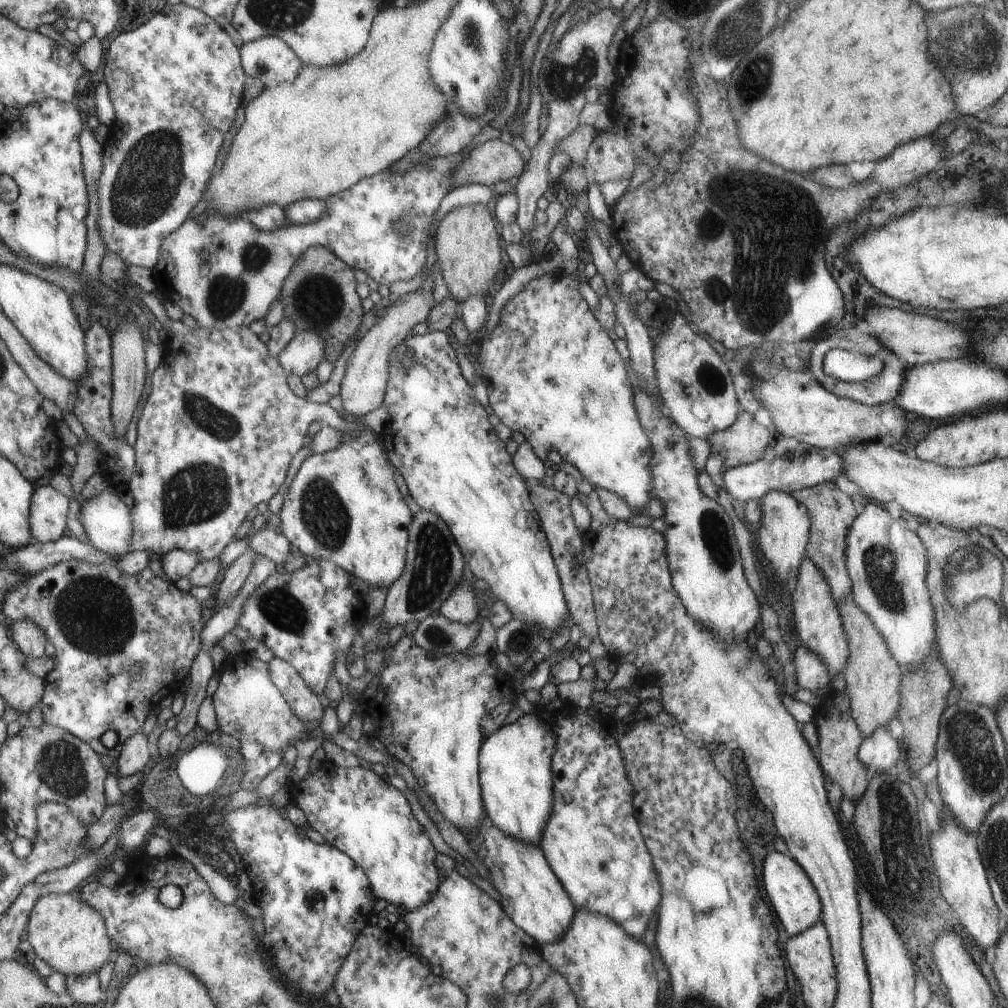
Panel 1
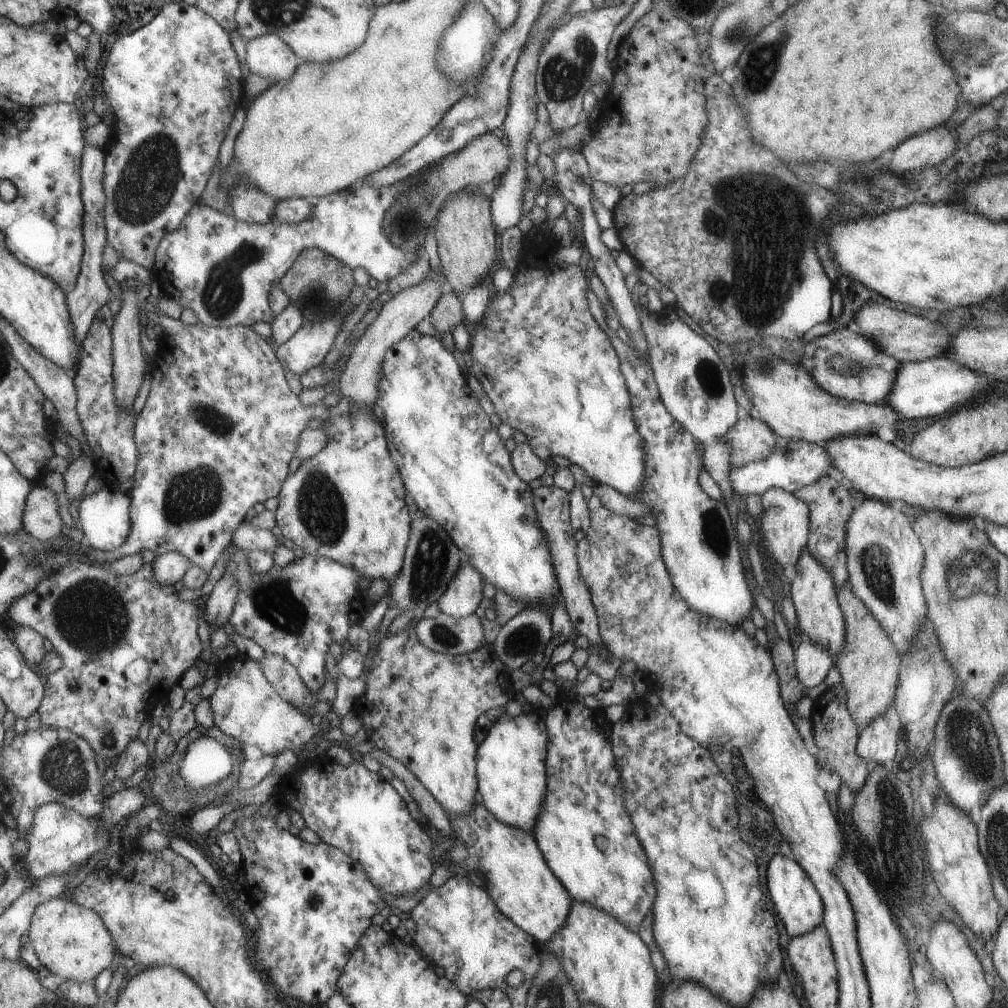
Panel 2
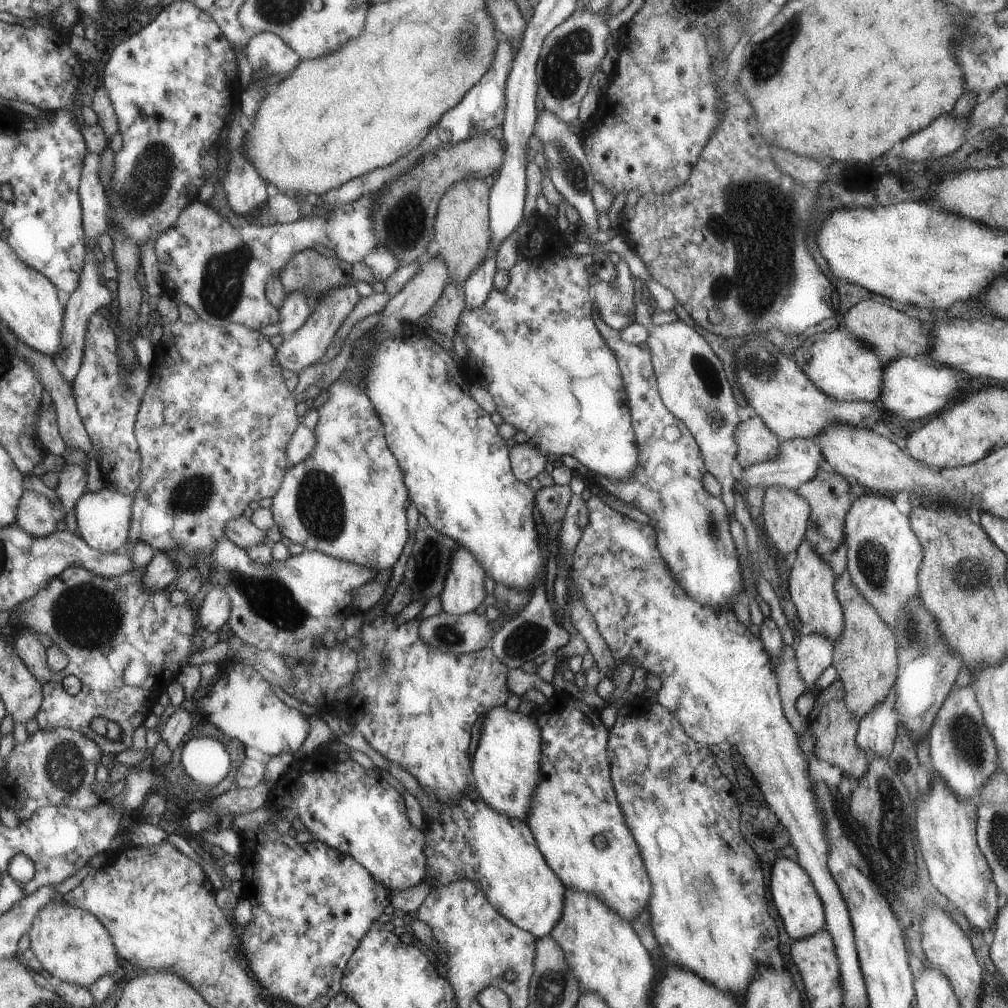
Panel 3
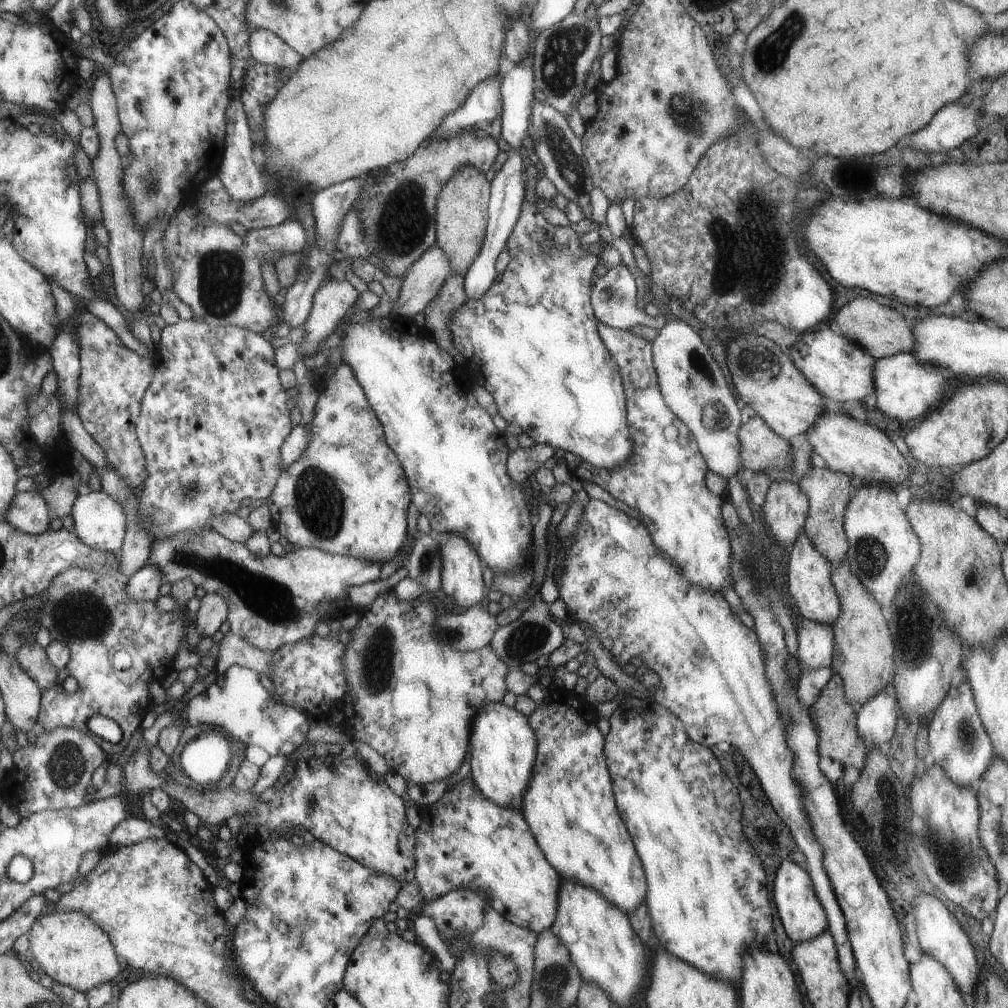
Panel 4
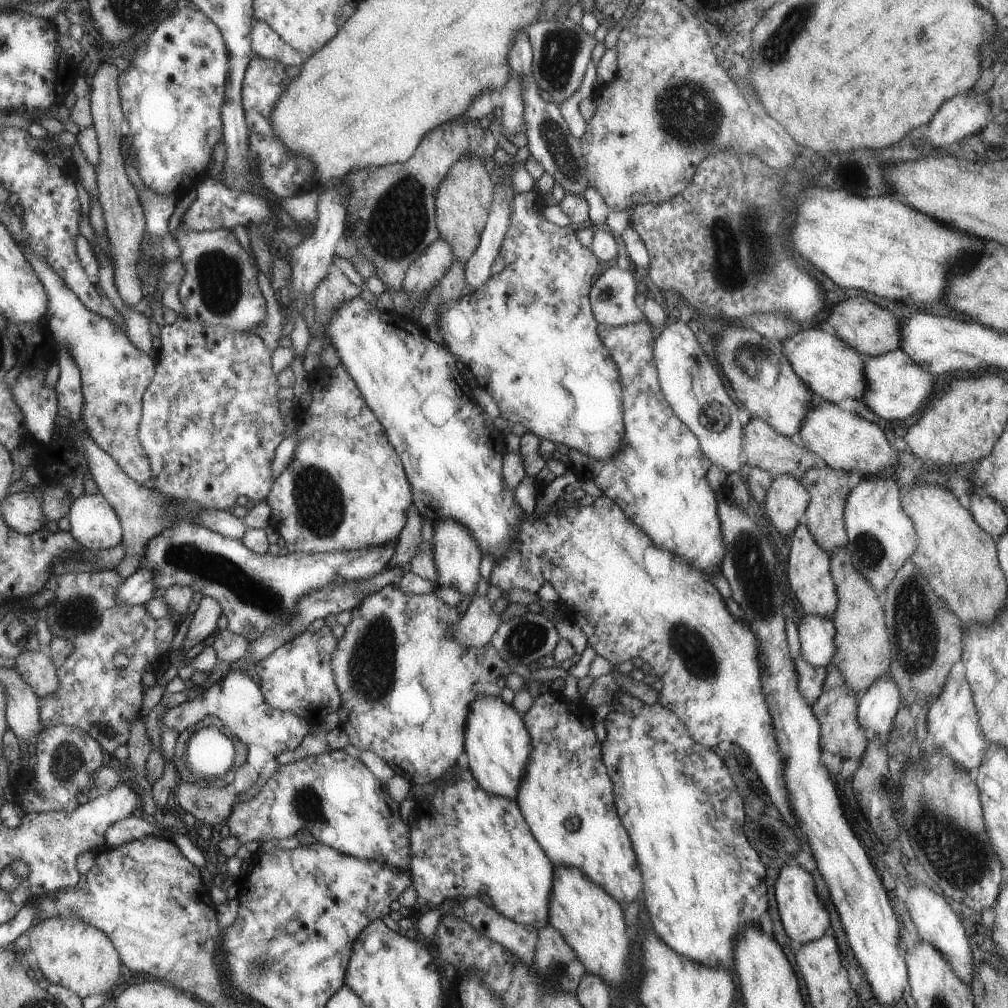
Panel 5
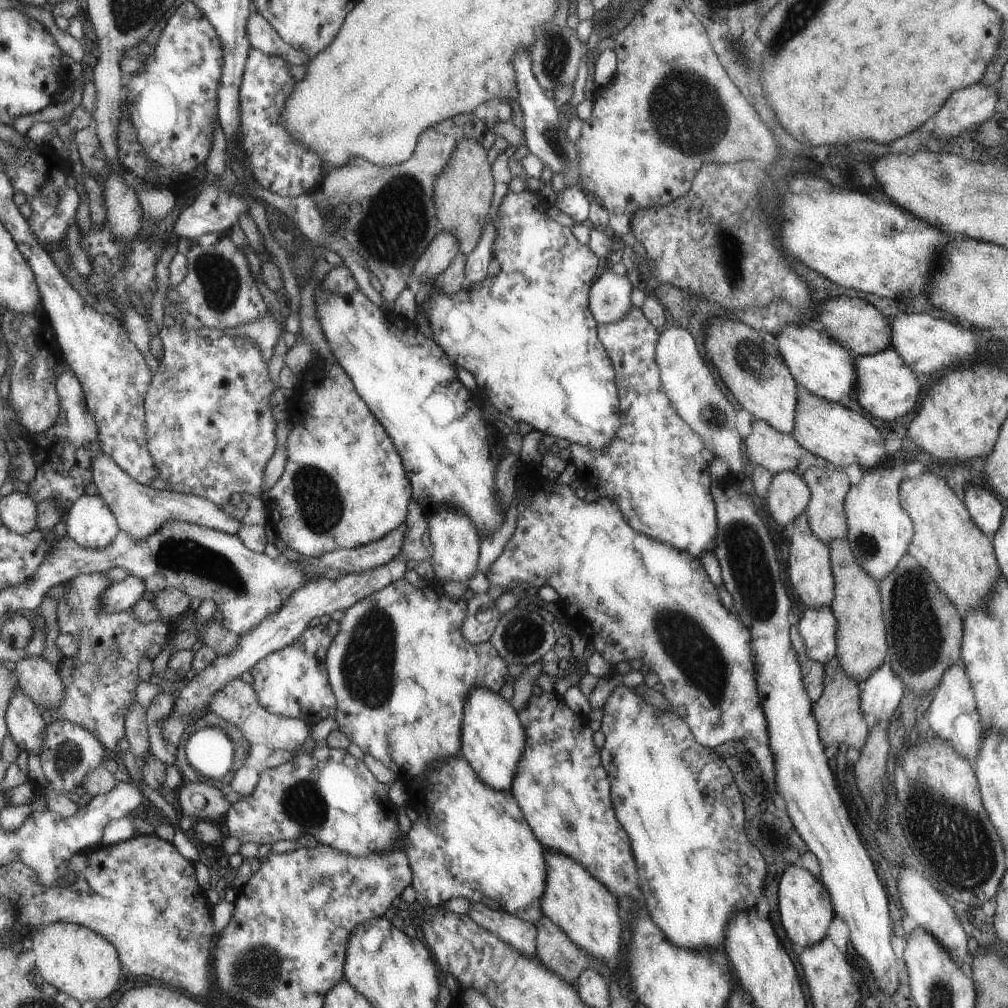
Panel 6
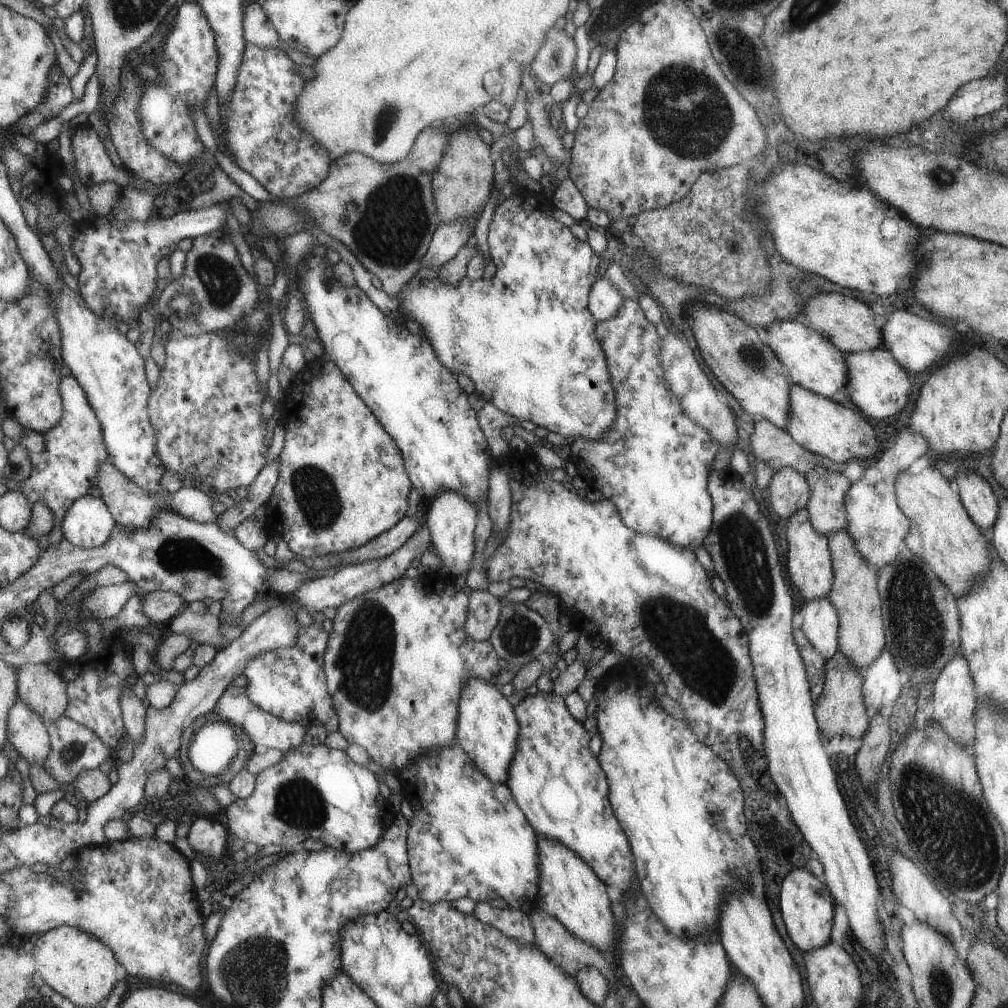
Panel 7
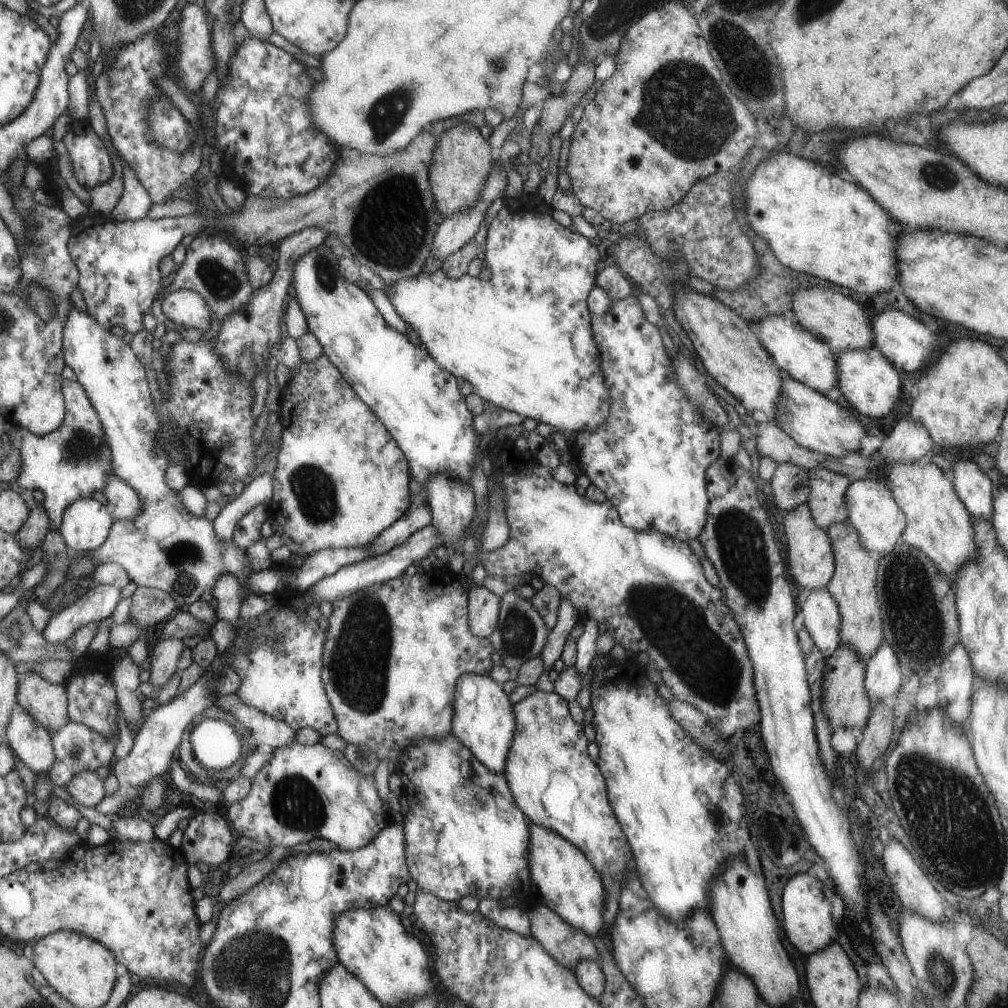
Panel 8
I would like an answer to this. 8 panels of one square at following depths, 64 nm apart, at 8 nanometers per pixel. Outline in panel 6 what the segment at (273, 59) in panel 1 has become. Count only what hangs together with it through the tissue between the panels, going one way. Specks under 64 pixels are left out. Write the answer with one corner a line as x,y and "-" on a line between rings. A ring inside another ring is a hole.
256,10
253,11
246,25
246,34
251,47
263,54
279,55
290,64
307,64
310,58
301,51
292,49
273,30
273,27

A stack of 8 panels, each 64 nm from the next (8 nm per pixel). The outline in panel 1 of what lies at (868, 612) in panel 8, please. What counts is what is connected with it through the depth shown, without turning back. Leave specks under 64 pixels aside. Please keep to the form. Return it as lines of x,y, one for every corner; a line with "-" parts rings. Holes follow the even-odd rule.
845,596
837,605
849,652
849,662
843,670
844,694
848,696
857,727
863,732
863,737
867,737
877,730
877,726
883,728
893,717
898,716
903,671
893,660
892,654
889,654
884,638
881,638
873,623
869,622
869,618
857,608
851,598
852,596

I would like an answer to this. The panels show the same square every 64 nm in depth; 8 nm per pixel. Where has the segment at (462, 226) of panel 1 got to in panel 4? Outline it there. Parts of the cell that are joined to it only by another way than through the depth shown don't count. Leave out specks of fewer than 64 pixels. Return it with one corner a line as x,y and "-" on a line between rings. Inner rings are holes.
463,165
452,174
440,188
436,198
436,244
450,260
453,273
463,276
480,251
484,240
485,224
488,224
489,182
480,170
474,166

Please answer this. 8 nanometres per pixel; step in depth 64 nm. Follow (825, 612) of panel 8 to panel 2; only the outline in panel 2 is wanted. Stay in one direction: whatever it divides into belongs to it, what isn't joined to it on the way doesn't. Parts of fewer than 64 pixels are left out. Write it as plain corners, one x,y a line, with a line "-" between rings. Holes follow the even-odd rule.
811,640
801,641
801,644
793,649
797,680
813,694
822,688
825,676
830,668
834,667
834,660
825,648

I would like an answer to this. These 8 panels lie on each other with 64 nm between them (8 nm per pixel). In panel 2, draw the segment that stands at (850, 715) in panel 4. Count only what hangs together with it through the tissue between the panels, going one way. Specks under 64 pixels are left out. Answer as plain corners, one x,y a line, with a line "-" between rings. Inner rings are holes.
841,683
829,688
822,687
813,693
810,722
813,728
814,746
817,748
815,758
821,767
837,774
841,783
855,794
868,780
870,765
856,754
857,738
860,737
859,724
848,714
847,692

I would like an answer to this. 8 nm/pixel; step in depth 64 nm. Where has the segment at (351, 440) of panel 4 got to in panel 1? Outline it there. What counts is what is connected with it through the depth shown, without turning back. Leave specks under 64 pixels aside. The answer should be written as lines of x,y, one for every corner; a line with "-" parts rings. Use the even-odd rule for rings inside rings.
363,428
363,430
359,430
359,432
343,433
343,436
341,436
341,444
339,444
337,448
307,456
307,458
299,464
295,478
291,480
291,484
289,484
289,488
287,488
287,494
283,496
281,510
279,510
278,513
279,519
281,520
279,530
282,536
287,538
289,545
297,548
306,559
319,559
335,563
336,566
343,568
347,574
353,574
353,577
356,577
365,589
388,589
389,586
401,576
401,572
403,572
403,556
405,556
405,542
408,542
407,524
411,521
411,512
409,512
409,508
405,506
405,502
401,500
401,494
399,494
397,486
395,486
393,468
391,468
390,462
387,462
388,457
379,444
381,444
381,442
377,440
377,436
371,432
371,429

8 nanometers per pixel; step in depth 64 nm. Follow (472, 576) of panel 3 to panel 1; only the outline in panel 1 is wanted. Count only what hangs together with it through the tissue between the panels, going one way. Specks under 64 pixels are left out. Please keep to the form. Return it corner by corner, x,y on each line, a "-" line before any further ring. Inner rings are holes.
468,574
463,578
447,596
447,600
441,602
437,614
447,618
451,622
469,624
479,619
478,607
476,606
477,595
472,590
473,579

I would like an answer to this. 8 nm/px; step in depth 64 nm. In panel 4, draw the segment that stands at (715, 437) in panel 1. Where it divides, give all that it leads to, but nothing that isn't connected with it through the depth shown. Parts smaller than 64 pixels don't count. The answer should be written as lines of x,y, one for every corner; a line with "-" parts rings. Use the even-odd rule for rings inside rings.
759,415
740,426
738,439
740,465
752,472
785,470
793,458
789,440
781,438

